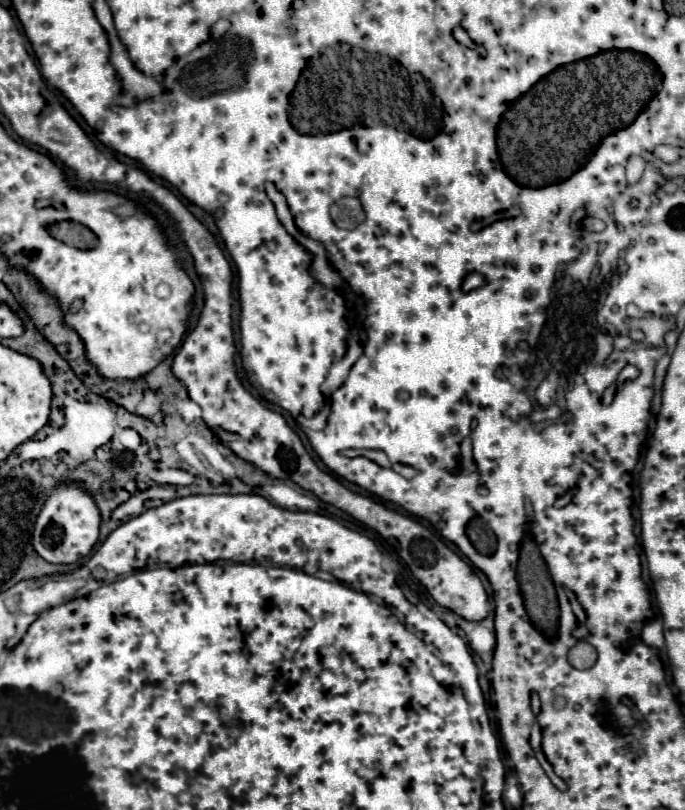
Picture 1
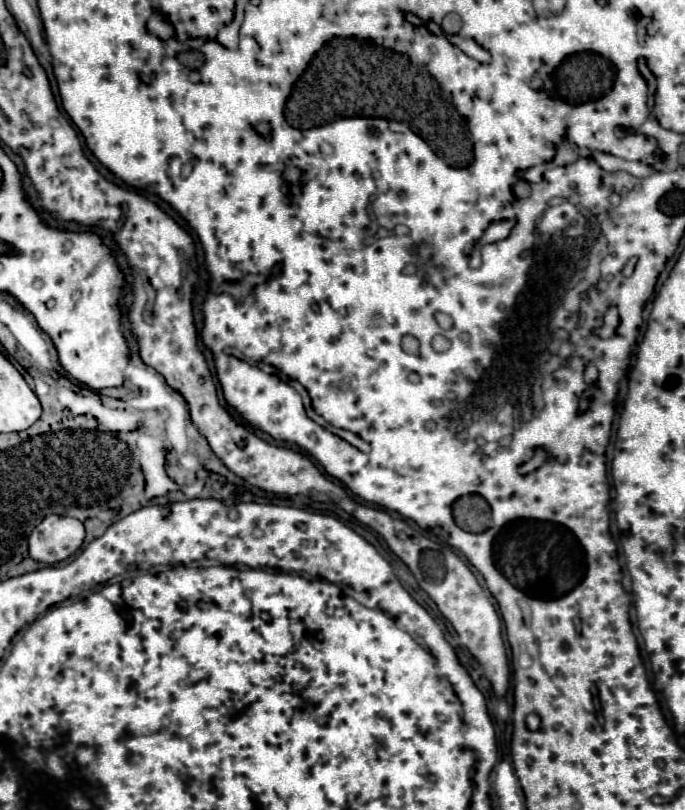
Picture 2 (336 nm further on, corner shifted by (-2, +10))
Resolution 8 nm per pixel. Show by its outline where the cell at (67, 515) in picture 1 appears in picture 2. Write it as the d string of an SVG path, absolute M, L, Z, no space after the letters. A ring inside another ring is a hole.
M48 515L28 537L28 553L40 563L58 563L74 555L84 541L84 525L78 519Z

